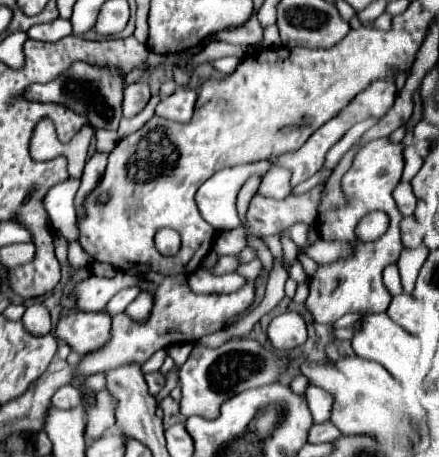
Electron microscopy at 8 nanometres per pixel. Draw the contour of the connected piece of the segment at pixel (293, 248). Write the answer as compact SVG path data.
M281 236L281 243L284 251L284 263L289 266L293 261L297 259L298 247L292 242L292 240L286 236Z

